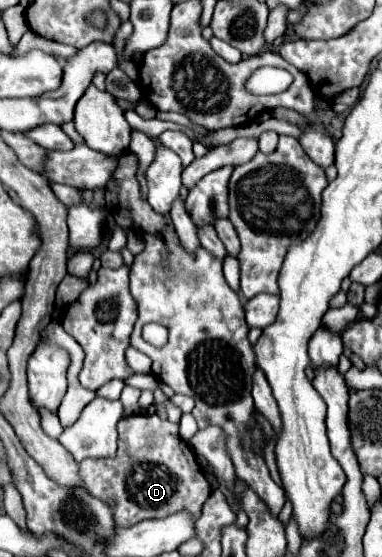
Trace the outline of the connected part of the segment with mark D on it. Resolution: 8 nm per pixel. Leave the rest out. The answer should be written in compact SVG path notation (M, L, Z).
M157 413L129 415L129 417L121 419L117 427L119 427L119 449L113 459L85 459L79 463L79 471L81 471L81 479L83 479L85 487L93 495L99 495L101 499L107 499L113 503L117 525L133 527L139 521L167 517L181 509L189 509L197 517L203 503L211 495L211 487L205 481L205 475L203 475L191 447L183 439L179 441L179 427L163 421Z

